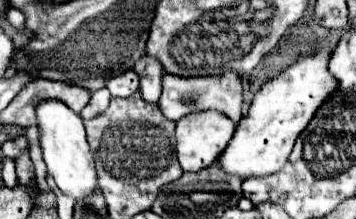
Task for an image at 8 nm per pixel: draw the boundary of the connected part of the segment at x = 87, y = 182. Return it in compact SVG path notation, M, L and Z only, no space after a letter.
M51 99L37 105L37 123L43 147L43 161L47 163L47 171L55 179L57 187L75 201L101 193L93 153L89 151L89 143L85 137L83 119L77 113L73 113L65 103Z

